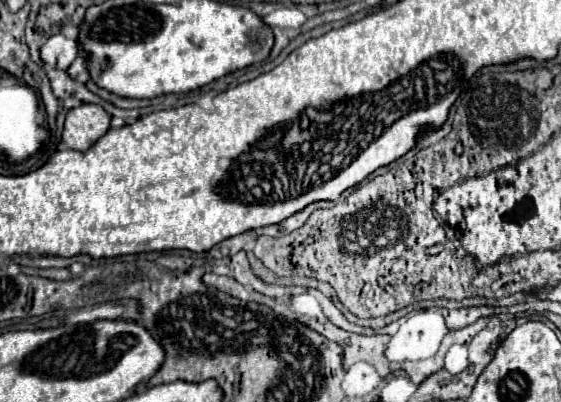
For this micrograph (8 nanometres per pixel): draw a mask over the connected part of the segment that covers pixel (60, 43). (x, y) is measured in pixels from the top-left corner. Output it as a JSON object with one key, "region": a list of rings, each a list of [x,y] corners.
{"region":[[[54,34],[46,40],[46,44],[40,48],[40,58],[44,60],[46,68],[60,68],[66,70],[78,54],[76,40],[68,40],[64,34]]]}

